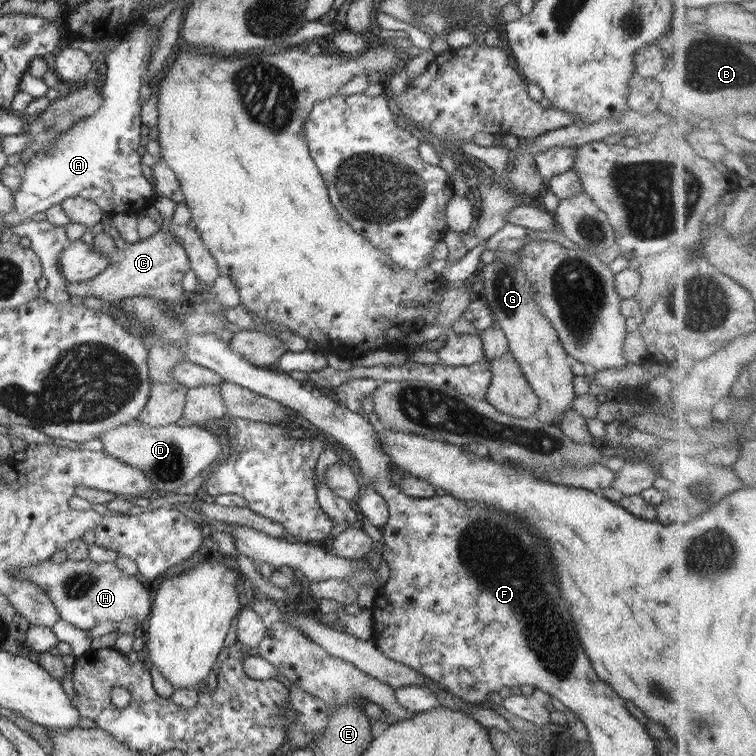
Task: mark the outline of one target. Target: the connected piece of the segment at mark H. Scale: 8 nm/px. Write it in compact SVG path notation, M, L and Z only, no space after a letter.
M66 559L62 563L45 560L34 566L27 566L13 573L21 579L30 579L41 586L59 610L62 620L80 630L90 630L100 622L112 620L122 622L124 618L135 618L137 626L151 613L150 592L134 576L122 573L115 561L96 563L84 560Z

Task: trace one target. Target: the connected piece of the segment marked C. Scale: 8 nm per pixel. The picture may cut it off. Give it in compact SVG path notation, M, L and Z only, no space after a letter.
M161 227L154 236L134 243L126 242L120 234L112 237L116 245L114 260L97 276L84 282L69 282L65 289L70 296L96 296L106 306L121 299L150 297L171 306L187 302L183 289L184 275L191 269L185 248L172 239Z

